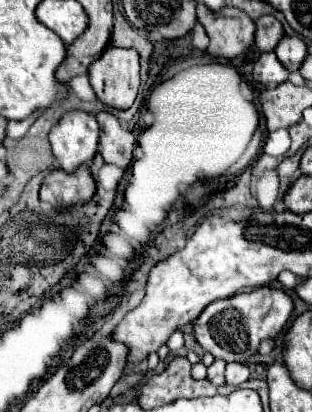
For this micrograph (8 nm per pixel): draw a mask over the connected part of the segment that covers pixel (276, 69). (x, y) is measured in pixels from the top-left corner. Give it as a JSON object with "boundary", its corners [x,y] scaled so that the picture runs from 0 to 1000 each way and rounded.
{"boundary":[[[849,126],[830,136],[830,146],[817,150],[811,160],[811,189],[817,199],[830,204],[849,204],[849,209],[881,209],[881,204],[901,204],[913,199],[926,184],[920,165],[888,146],[881,126]]]}

